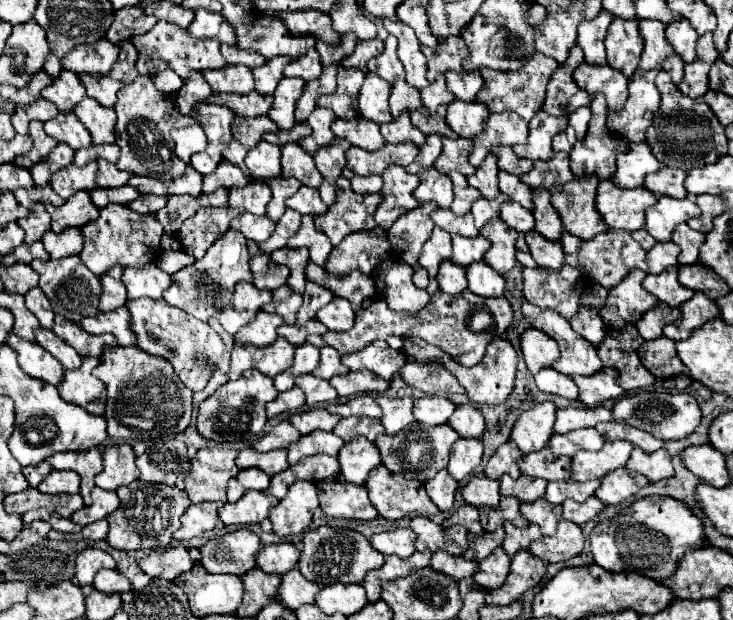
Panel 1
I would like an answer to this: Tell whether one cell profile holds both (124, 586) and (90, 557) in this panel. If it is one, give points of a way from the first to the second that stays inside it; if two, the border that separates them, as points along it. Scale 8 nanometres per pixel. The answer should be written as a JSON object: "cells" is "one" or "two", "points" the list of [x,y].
{"cells":"two","points":[[93,585],[95,574],[97,574],[99,570],[116,569]]}

